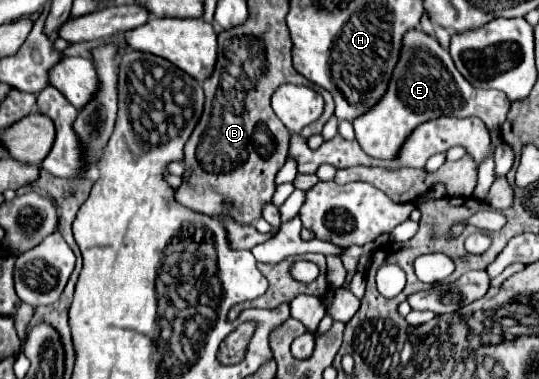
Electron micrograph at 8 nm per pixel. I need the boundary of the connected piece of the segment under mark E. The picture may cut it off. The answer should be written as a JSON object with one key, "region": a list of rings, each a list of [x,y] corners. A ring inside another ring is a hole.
{"region":[[[411,28],[403,36],[403,48],[389,80],[387,92],[373,108],[369,108],[363,116],[355,118],[355,138],[369,156],[379,160],[391,160],[397,156],[403,140],[421,122],[439,116],[477,116],[489,130],[499,130],[505,122],[509,106],[511,102],[499,90],[471,88],[471,84],[467,84],[467,80],[455,68],[449,52],[435,40],[435,36]]]}

